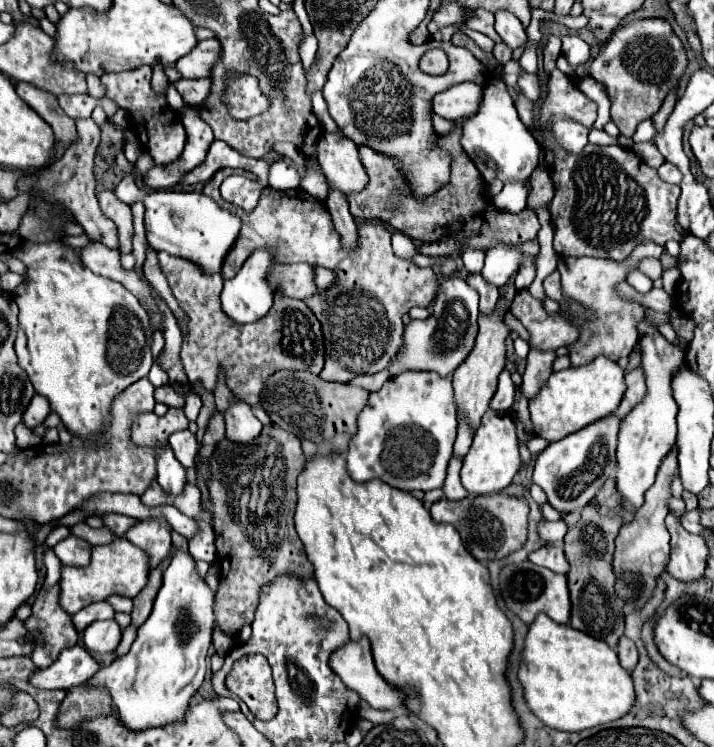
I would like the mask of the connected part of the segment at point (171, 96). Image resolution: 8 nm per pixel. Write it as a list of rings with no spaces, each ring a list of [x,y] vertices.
[[[170,82],[166,93],[166,99],[167,99],[168,105],[171,108],[176,110],[178,113],[182,112],[185,103],[181,95],[177,92],[173,84]]]

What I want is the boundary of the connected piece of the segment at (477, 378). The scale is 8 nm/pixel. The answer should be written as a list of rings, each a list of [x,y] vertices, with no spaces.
[[[501,296],[497,306],[489,314],[479,314],[479,334],[475,340],[475,348],[471,350],[467,360],[463,360],[463,364],[453,374],[455,404],[467,414],[473,430],[479,426],[481,416],[489,408],[489,400],[497,388],[497,376],[505,368],[505,340],[511,334],[511,328],[505,324],[507,312],[509,312],[509,302],[505,296]]]

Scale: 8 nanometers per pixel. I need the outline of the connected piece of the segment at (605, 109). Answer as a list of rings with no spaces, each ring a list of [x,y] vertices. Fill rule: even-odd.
[[[590,76],[580,79],[577,88],[599,106],[599,116],[597,116],[593,128],[601,130],[601,128],[611,120],[611,118],[609,118],[609,98],[607,98],[607,92],[603,92],[605,88],[599,86],[599,84],[595,84],[593,78]]]

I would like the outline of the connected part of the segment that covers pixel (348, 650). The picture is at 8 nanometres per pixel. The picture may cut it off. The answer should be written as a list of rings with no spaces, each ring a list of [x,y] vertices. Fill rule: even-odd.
[[[363,638],[359,642],[347,642],[343,648],[335,650],[331,654],[329,666],[339,674],[339,678],[345,682],[345,686],[351,688],[351,690],[355,690],[369,706],[373,706],[377,710],[397,710],[397,708],[403,708],[407,716],[413,716],[413,712],[407,708],[409,694],[405,690],[401,690],[401,688],[391,686],[389,682],[385,682],[385,678],[379,676],[375,664],[373,664],[373,658],[371,658],[369,640]]]

